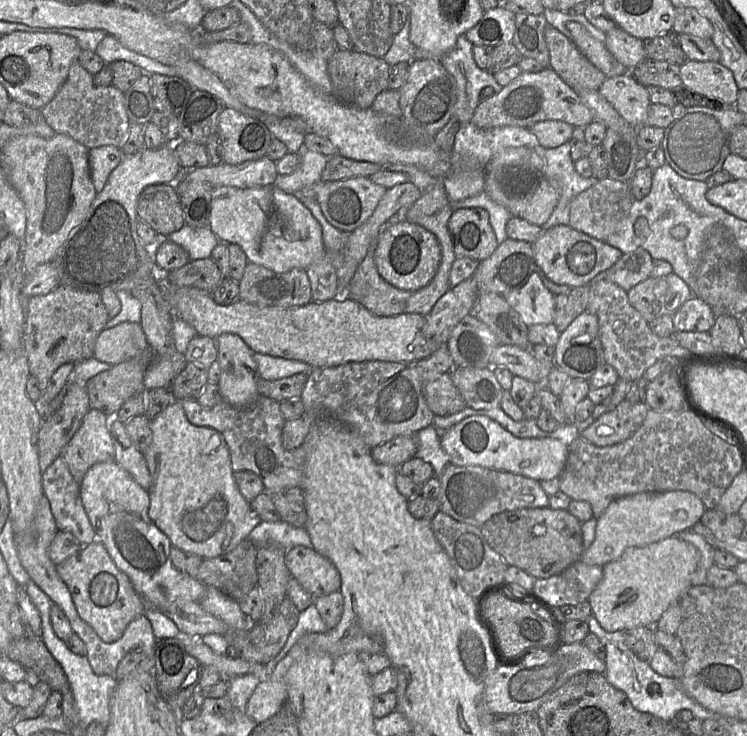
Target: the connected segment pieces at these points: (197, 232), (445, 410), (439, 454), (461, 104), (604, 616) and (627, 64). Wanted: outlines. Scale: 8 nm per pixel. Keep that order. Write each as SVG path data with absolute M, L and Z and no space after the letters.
M187 224L166 239L183 247L190 260L209 258L212 250L220 242L209 226L193 228Z
M444 373L428 382L424 388L424 398L434 415L448 416L467 407L450 373Z
M432 424L421 429L417 432L417 438L418 449L415 457L429 463L433 468L434 476L440 475L450 459L440 444L436 428Z
M464 34L460 35L455 47L439 60L456 81L454 117L462 124L471 122L481 102L482 89L492 87L495 93L499 93L503 88L491 72L478 67L473 57L473 46Z
M678 535L643 547L627 548L618 559L602 567L602 579L588 598L592 615L607 632L641 626L654 627L668 607L678 601L680 602L683 594L692 586L691 576L697 568L699 559L698 549L690 542L679 538Z
M619 27L606 33L605 46L627 71L645 59L643 41L631 36Z

